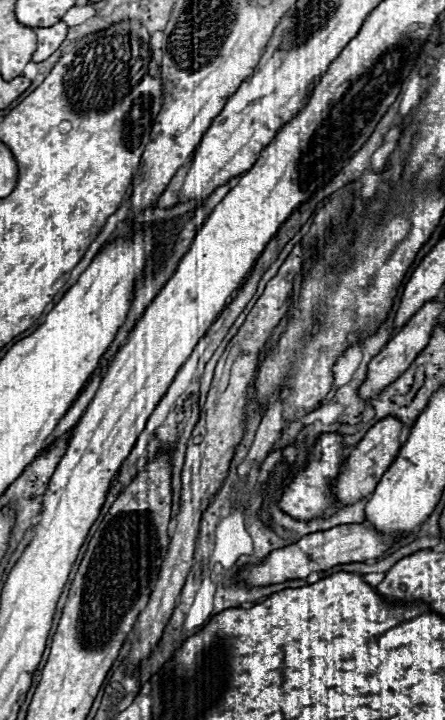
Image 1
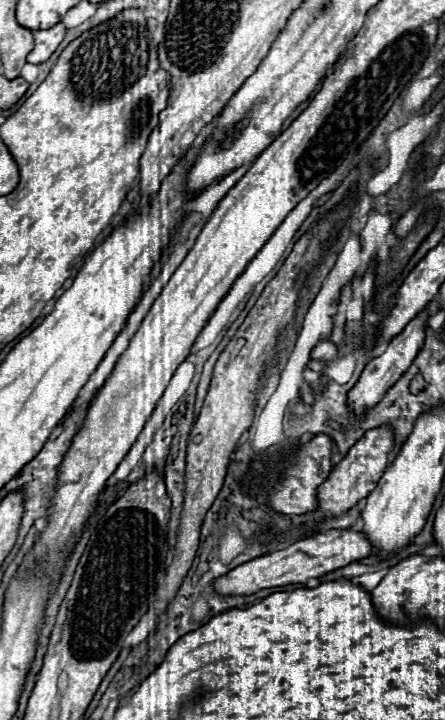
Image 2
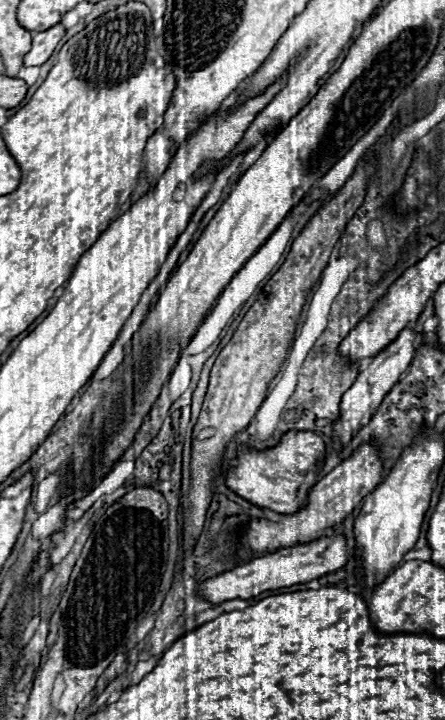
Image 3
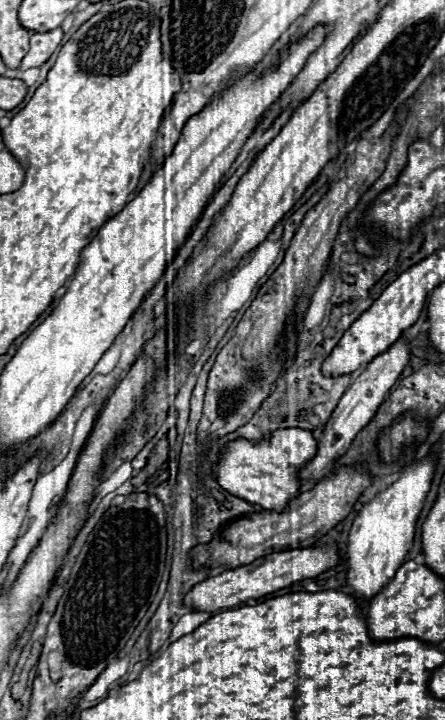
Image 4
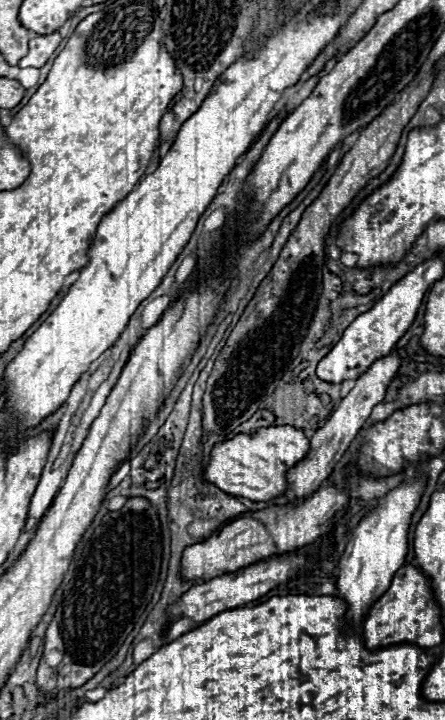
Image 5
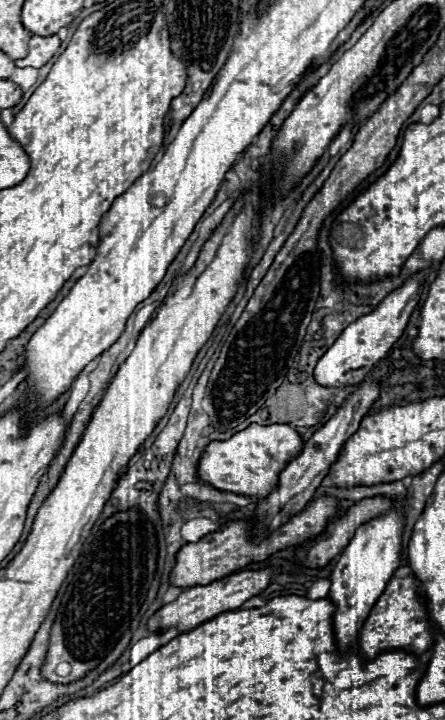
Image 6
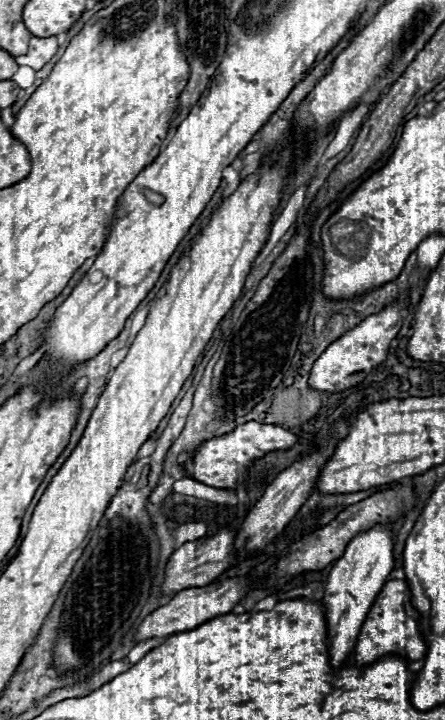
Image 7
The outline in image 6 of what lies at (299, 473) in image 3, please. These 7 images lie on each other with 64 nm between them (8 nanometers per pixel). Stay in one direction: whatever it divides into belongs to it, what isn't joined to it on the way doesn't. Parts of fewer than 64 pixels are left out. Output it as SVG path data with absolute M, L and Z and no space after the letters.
M250 424L246 430L236 432L230 440L210 442L200 458L198 476L202 482L208 482L224 492L266 498L278 486L280 472L290 464L290 460L300 456L302 448L304 440L290 424Z

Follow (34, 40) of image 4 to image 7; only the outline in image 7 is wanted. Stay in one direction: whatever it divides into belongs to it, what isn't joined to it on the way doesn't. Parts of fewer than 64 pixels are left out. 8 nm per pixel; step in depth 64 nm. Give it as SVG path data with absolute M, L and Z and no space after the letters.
M32 36L30 38L30 50L28 50L28 54L18 56L16 62L20 66L30 66L34 70L40 70L46 62L50 62L50 58L56 54L56 50L58 50L56 36L50 36L50 38Z

